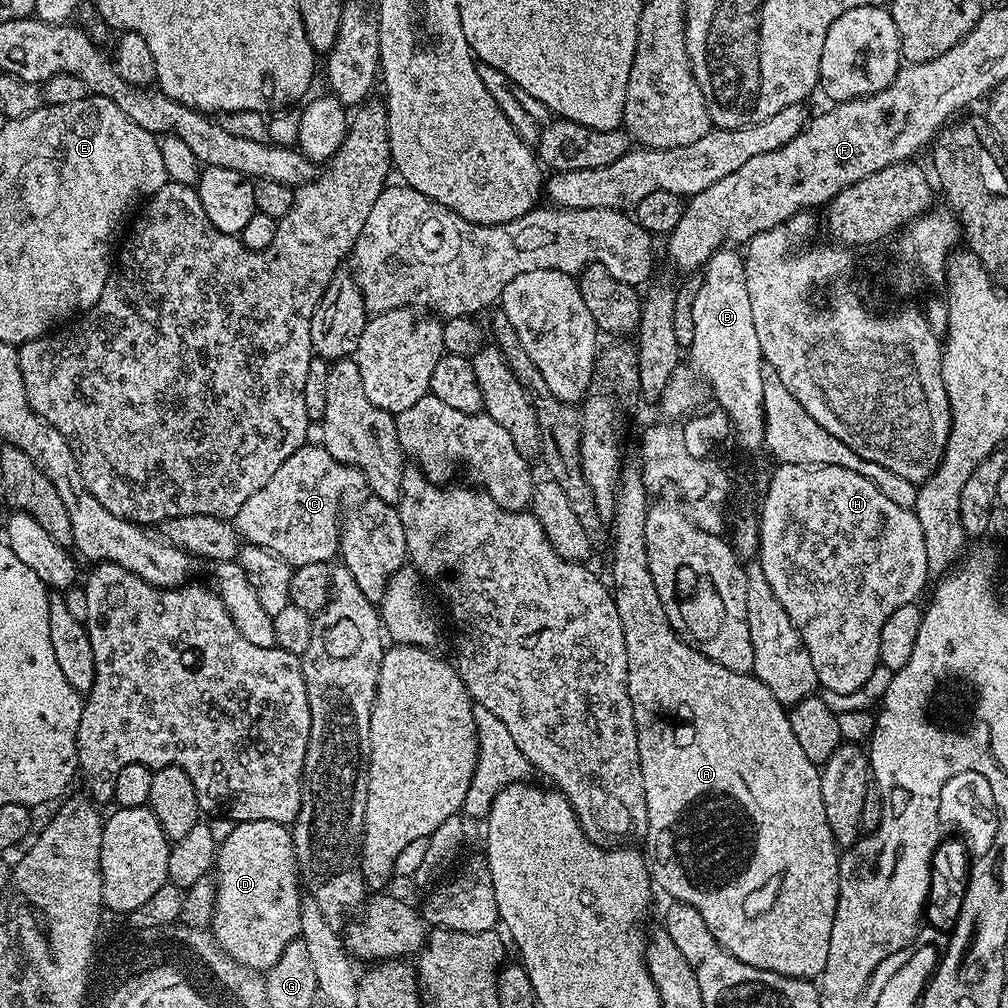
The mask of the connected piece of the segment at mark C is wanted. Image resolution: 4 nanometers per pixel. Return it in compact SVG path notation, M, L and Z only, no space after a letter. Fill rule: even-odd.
M305 443L299 448L274 474L270 482L262 486L262 490L254 490L242 510L234 517L234 527L241 537L249 541L249 545L257 548L264 548L272 552L279 560L291 564L293 568L306 566L307 564L328 564L331 556L335 557L340 550L340 525L342 523L342 507L340 499L344 496L347 488L352 488L358 481L358 473L349 464L339 464L330 453L319 443Z

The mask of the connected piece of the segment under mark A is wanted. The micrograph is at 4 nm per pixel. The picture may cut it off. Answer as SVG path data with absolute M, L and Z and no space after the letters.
M625 467L620 473L620 486L616 489L616 522L612 528L610 526L610 548L612 546L612 576L616 579L614 595L618 606L618 618L622 618L622 630L626 634L628 693L634 706L642 786L646 786L648 825L642 830L642 848L652 873L652 883L659 891L661 888L666 895L672 896L668 898L675 903L694 906L694 910L702 914L702 922L710 926L710 934L714 934L716 941L730 954L734 954L738 962L746 962L746 966L758 966L758 970L770 970L790 978L815 981L826 970L828 935L834 930L834 905L840 889L841 858L836 839L830 830L830 822L826 822L820 768L814 762L810 762L810 758L806 758L802 746L794 739L794 730L790 730L785 705L780 704L778 698L770 694L770 690L766 690L761 680L747 672L726 670L726 666L718 666L718 662L706 659L703 651L682 638L681 633L677 632L666 618L662 598L658 598L658 590L654 590L654 578L650 578L650 562L646 558L646 514L649 507L650 493L640 476L639 467Z

